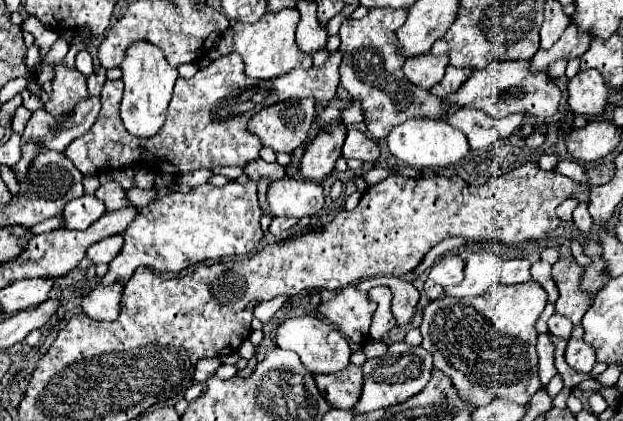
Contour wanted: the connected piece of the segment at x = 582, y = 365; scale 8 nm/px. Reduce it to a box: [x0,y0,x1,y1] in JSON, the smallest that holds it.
[564,338,596,374]

